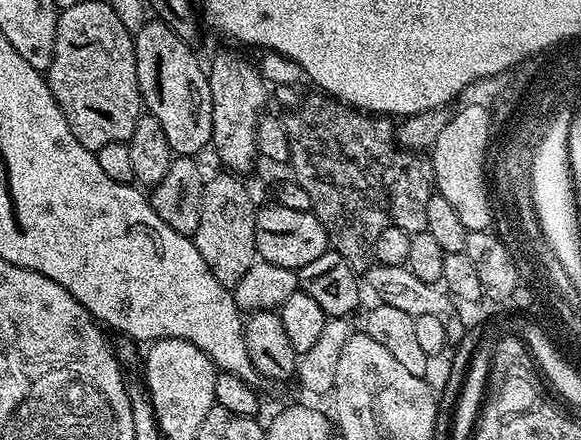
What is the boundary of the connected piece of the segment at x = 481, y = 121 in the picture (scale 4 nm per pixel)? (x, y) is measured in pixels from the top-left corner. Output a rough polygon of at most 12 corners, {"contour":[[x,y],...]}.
{"contour":[[487,112],[450,114],[431,148],[436,194],[470,231],[488,220],[481,191]]}

